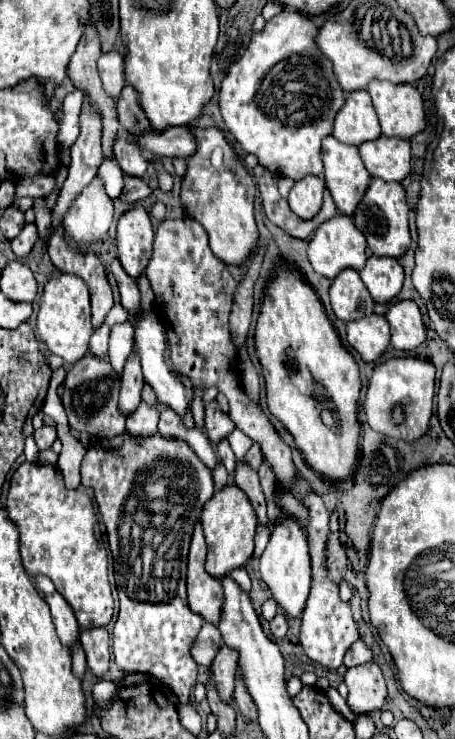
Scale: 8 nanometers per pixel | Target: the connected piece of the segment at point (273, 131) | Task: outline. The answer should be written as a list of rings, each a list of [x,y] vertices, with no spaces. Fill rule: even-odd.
[[[285,8],[279,16],[267,22],[263,32],[255,32],[249,48],[241,60],[227,72],[221,92],[219,108],[229,132],[237,138],[247,154],[255,154],[259,164],[269,168],[277,176],[301,180],[309,174],[323,176],[321,140],[333,132],[333,120],[337,110],[345,104],[345,92],[337,84],[327,56],[317,48],[315,36],[319,28],[301,12]]]

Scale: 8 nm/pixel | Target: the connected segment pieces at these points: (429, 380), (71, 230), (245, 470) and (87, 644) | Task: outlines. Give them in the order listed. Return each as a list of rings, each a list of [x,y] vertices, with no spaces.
[[[391,358],[377,364],[369,380],[365,396],[367,422],[373,430],[393,436],[395,440],[413,442],[421,438],[433,414],[433,394],[435,394],[435,366],[421,358]]]
[[[95,176],[71,202],[65,212],[65,232],[83,248],[101,240],[113,220],[113,200],[105,194],[103,182]]]
[[[243,458],[237,460],[237,466],[235,466],[235,472],[233,472],[233,484],[237,488],[241,488],[253,510],[257,512],[257,520],[259,524],[265,524],[267,522],[267,512],[265,512],[265,496],[261,492],[261,486],[259,486],[259,478],[257,478],[257,470],[253,470]]]
[[[105,628],[81,630],[79,640],[87,654],[87,666],[97,678],[105,678],[109,672],[109,634]]]

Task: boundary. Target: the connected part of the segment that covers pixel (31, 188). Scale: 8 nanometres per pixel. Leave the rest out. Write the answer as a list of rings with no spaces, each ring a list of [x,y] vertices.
[[[37,176],[37,178],[31,178],[31,182],[17,184],[17,192],[23,192],[23,196],[31,196],[31,198],[49,196],[53,188],[55,188],[53,176]]]

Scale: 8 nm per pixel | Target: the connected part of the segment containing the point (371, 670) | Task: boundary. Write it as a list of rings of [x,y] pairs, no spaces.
[[[375,662],[349,668],[345,684],[349,688],[347,704],[355,714],[373,714],[383,708],[387,700],[387,686],[381,668]]]

